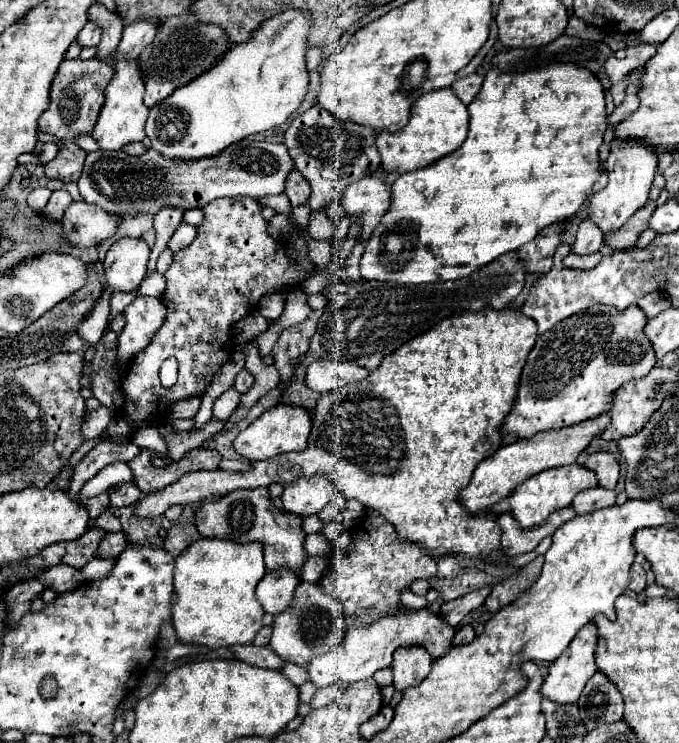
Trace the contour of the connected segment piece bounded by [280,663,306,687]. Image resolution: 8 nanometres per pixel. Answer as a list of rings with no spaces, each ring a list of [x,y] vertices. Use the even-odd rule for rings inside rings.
[[[286,663],[284,669],[280,669],[296,687],[300,687],[302,683],[306,683],[306,671],[302,667],[296,667],[292,663]]]

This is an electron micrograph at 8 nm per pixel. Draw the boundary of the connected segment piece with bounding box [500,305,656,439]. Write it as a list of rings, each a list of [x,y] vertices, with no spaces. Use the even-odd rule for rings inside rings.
[[[596,305],[540,335],[522,369],[516,401],[500,427],[502,435],[524,439],[538,431],[562,429],[608,411],[612,393],[626,381],[648,375],[656,363],[654,349],[642,331],[646,321],[636,305],[624,311]]]

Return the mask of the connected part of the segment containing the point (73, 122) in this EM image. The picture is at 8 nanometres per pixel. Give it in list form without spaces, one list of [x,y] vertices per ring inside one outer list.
[[[98,57],[92,59],[66,59],[60,63],[60,69],[52,81],[52,91],[50,91],[50,107],[42,113],[42,117],[38,119],[40,131],[44,133],[52,133],[56,135],[62,143],[66,143],[66,149],[72,149],[74,143],[72,139],[78,133],[90,133],[100,107],[104,103],[104,89],[108,85],[108,81],[114,75],[114,67],[100,61]]]

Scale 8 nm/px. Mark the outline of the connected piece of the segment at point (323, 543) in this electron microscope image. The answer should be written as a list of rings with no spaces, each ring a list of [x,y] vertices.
[[[314,533],[314,535],[306,535],[306,545],[304,549],[310,553],[310,555],[322,555],[328,547],[328,539],[322,535],[322,533]]]

